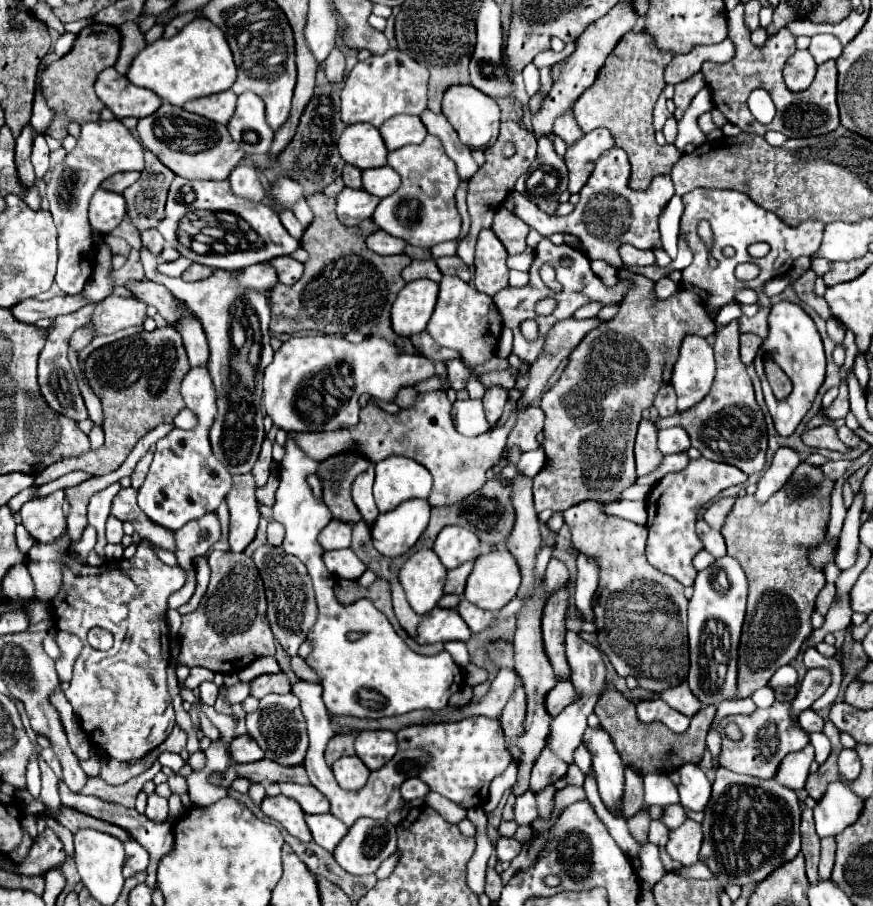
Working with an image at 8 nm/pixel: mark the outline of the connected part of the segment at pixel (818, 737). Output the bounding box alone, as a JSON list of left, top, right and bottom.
[810,733,830,763]

